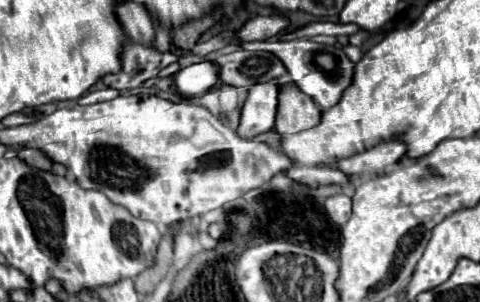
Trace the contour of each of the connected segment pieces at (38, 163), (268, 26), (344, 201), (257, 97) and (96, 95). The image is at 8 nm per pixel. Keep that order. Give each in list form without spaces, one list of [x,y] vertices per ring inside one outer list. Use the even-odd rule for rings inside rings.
[[[31,148],[17,150],[17,158],[23,160],[27,166],[39,168],[39,170],[51,170],[51,164],[53,164],[41,150],[31,150]]]
[[[255,16],[249,18],[237,32],[237,42],[253,42],[253,40],[267,40],[279,36],[289,26],[289,20],[283,16]]]
[[[345,194],[329,196],[325,200],[325,206],[323,208],[325,208],[327,216],[331,218],[331,222],[343,226],[349,220],[349,216],[351,216],[351,198],[345,196]]]
[[[275,82],[255,84],[249,90],[249,96],[241,108],[241,118],[237,126],[237,134],[241,138],[253,138],[257,134],[273,130],[277,96],[279,96],[279,86]]]
[[[103,88],[103,90],[95,90],[95,92],[87,92],[85,96],[81,96],[77,102],[79,104],[97,104],[97,102],[105,102],[105,100],[113,100],[119,96],[119,90],[113,88]]]

